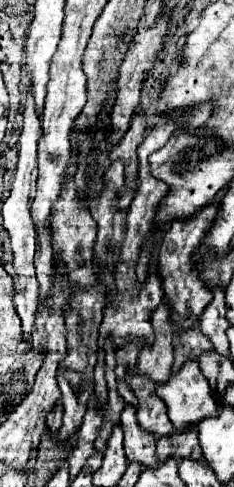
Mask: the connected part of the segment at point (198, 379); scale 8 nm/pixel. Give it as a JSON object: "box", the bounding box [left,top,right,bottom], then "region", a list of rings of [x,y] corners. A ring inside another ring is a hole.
{"box":[156,359,218,431],"region":[[[194,359],[172,375],[168,383],[158,385],[156,395],[166,403],[168,417],[176,431],[196,427],[198,421],[218,415],[216,399]]]}

